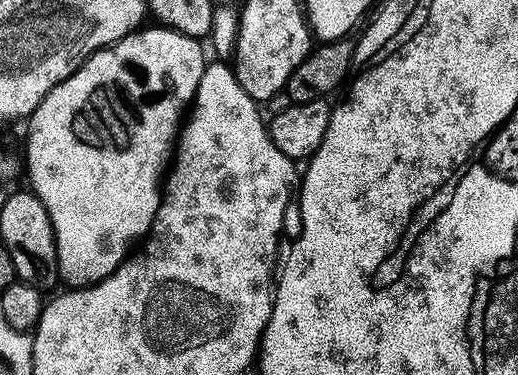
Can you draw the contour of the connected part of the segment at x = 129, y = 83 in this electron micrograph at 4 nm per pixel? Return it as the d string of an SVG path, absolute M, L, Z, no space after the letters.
M145 26L138 31L131 32L119 42L109 44L99 49L91 58L87 58L83 66L79 66L79 70L75 70L66 80L59 82L59 86L55 86L45 95L43 102L39 102L39 106L27 120L29 137L25 140L23 164L27 169L27 176L29 172L30 182L33 183L30 184L32 192L43 202L51 218L51 226L57 243L57 275L62 281L66 280L66 285L69 286L84 286L112 274L121 266L121 261L130 251L129 243L137 239L140 241L148 233L149 227L153 225L157 207L161 204L163 177L170 167L171 157L174 155L175 145L183 127L183 117L193 103L193 95L197 93L199 78L203 78L207 57L205 57L206 49L201 40L191 38L187 34L173 32L169 28L149 27Z

